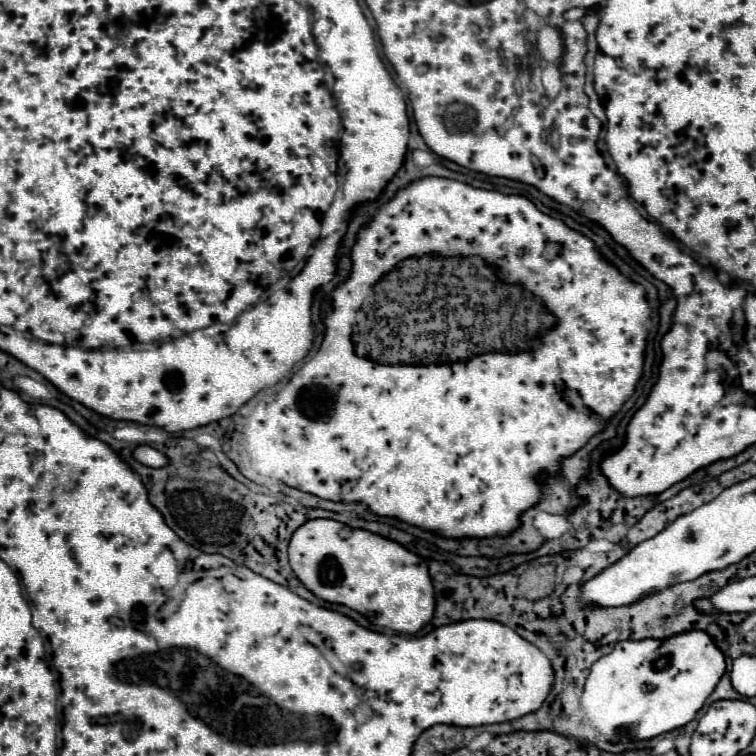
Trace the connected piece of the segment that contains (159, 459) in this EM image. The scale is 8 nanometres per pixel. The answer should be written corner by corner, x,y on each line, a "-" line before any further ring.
139,445
139,447
135,447
133,457
135,457
139,463
143,463
143,465
147,465
147,467
153,467
153,469
161,469
161,467
169,465
167,455
163,455
161,451
153,449
151,445

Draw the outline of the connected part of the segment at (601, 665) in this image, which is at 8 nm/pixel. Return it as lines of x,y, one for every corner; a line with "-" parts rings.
681,633
665,641
619,641
613,653
601,657
591,667
591,673
585,681
585,689
581,695
581,707
591,727
599,731
607,741
617,743
619,731
631,739
647,741
661,733
687,725
705,705
705,699
713,693
723,673
725,657
723,653
717,653
717,647
713,645
707,633

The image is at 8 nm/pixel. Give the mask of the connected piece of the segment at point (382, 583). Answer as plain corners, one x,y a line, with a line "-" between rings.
313,519
293,533
289,563
297,579
315,597
345,605
365,615
373,625
411,635
433,617
435,595
427,563
381,535
351,529
333,519

